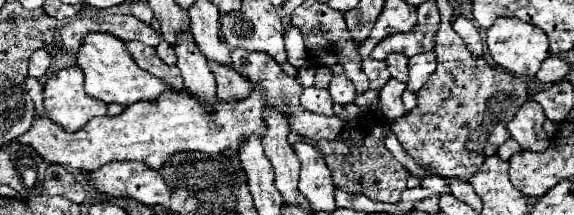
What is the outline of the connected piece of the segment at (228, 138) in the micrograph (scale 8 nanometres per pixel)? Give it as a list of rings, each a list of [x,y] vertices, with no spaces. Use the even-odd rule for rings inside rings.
[[[242,48],[232,50],[232,62],[236,70],[252,84],[250,94],[246,100],[218,100],[214,102],[212,110],[192,96],[186,88],[182,90],[166,90],[160,94],[156,104],[136,102],[126,106],[122,114],[108,118],[94,118],[78,132],[66,132],[58,128],[58,124],[36,116],[30,130],[18,136],[18,142],[32,146],[46,162],[50,164],[64,164],[74,170],[88,170],[102,168],[102,164],[110,164],[116,160],[138,160],[148,164],[150,168],[160,170],[162,164],[176,152],[204,152],[204,154],[238,154],[240,146],[250,136],[264,136],[266,122],[264,110],[274,108],[282,112],[290,124],[292,132],[298,132],[302,138],[308,140],[336,140],[344,132],[344,120],[336,114],[320,116],[304,110],[300,104],[302,84],[296,76],[288,76],[282,72],[280,64],[266,56],[264,52],[246,52]]]

